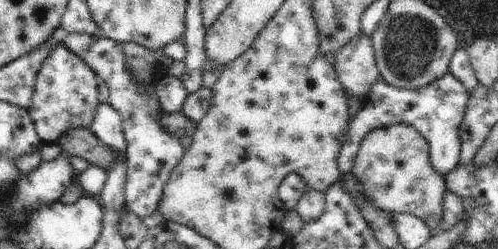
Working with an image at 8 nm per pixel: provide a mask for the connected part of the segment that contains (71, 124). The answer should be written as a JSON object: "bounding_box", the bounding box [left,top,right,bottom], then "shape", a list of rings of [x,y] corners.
{"bounding_box":[29,42,100,144],"shape":[[[58,42],[43,62],[35,82],[35,93],[29,108],[30,118],[43,143],[54,144],[71,128],[86,128],[99,107],[100,79],[82,59]]]}

